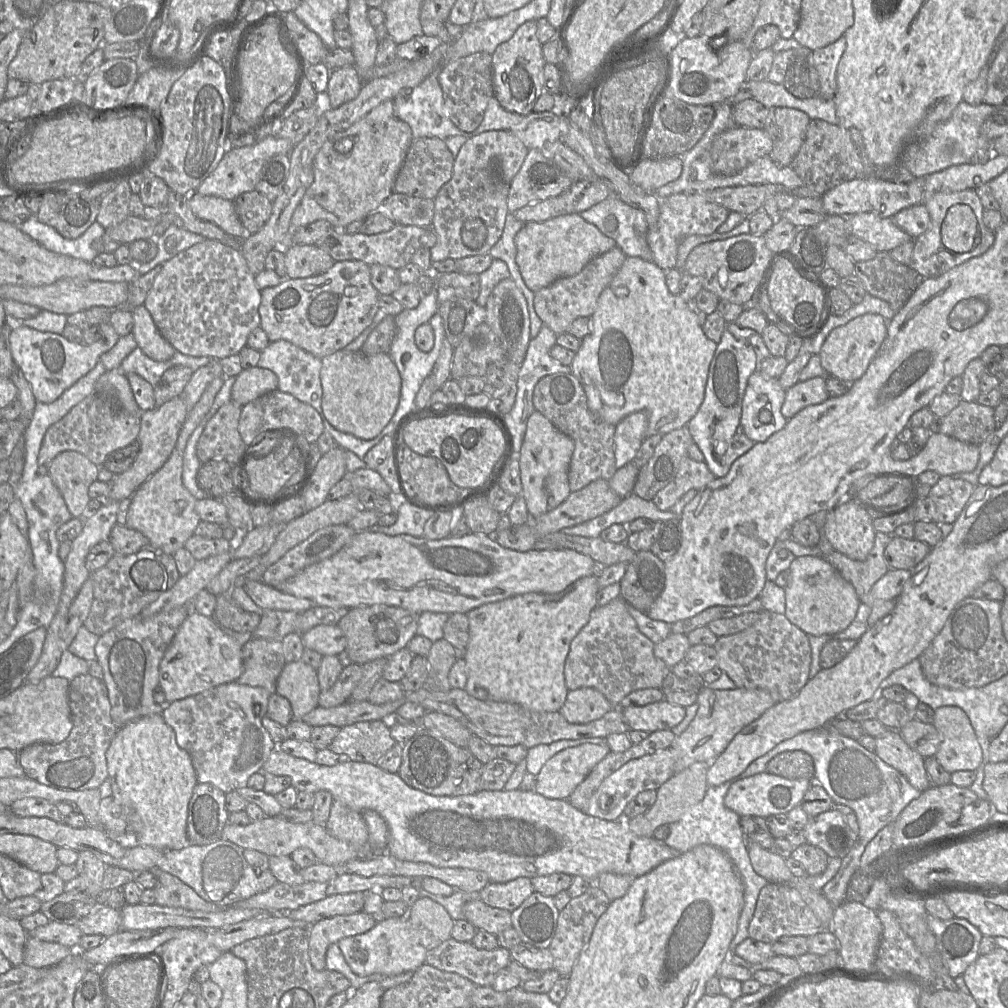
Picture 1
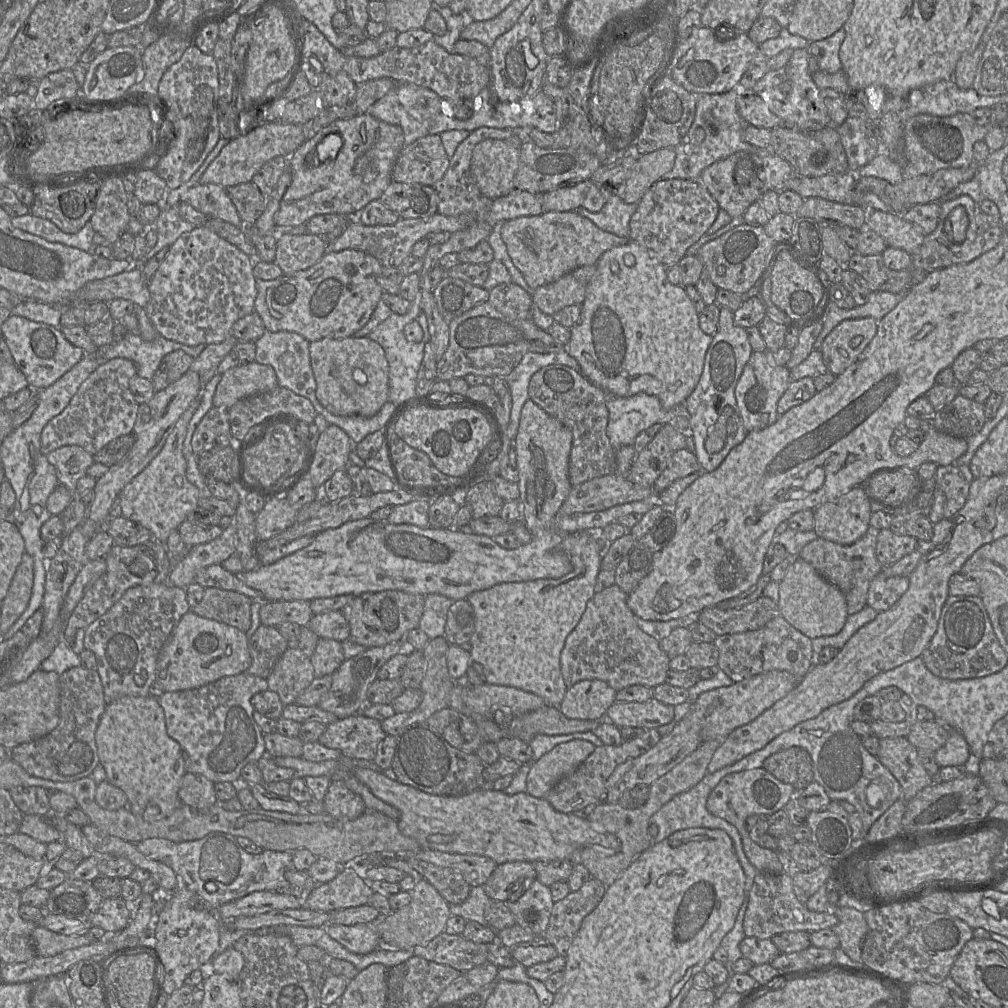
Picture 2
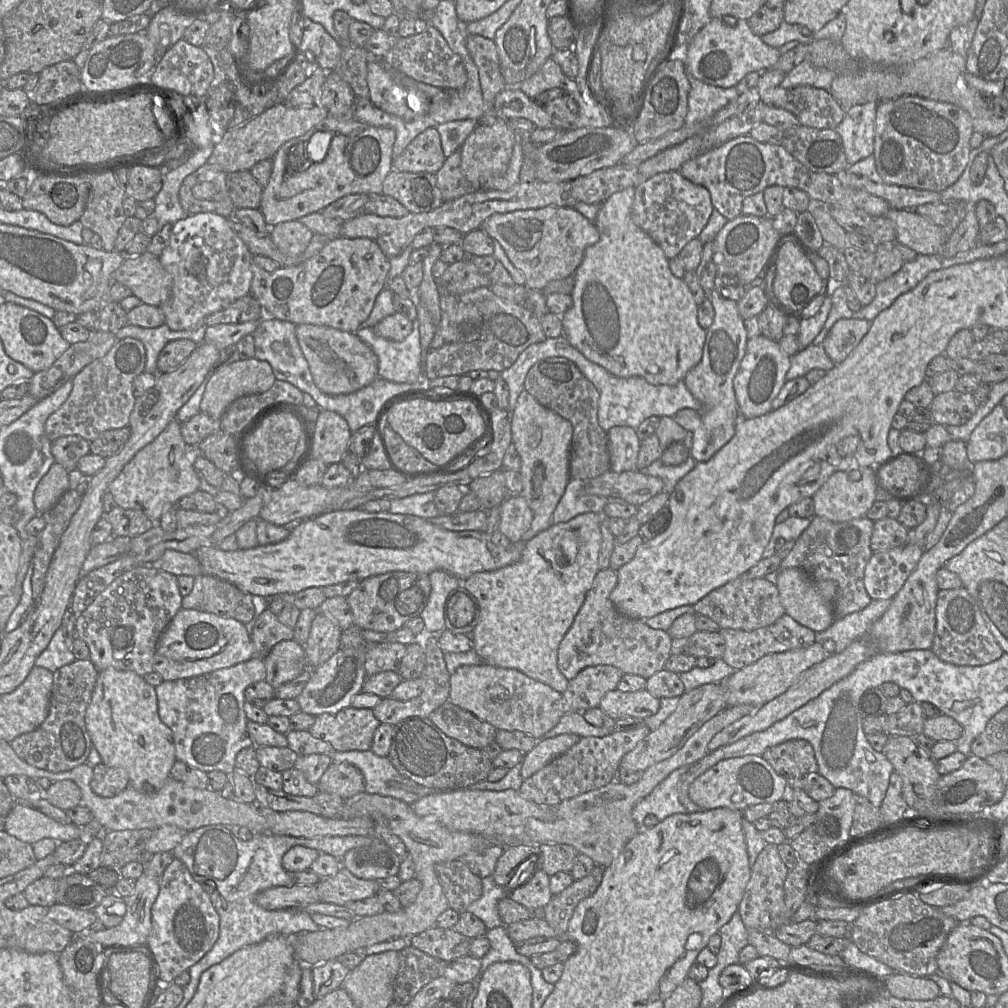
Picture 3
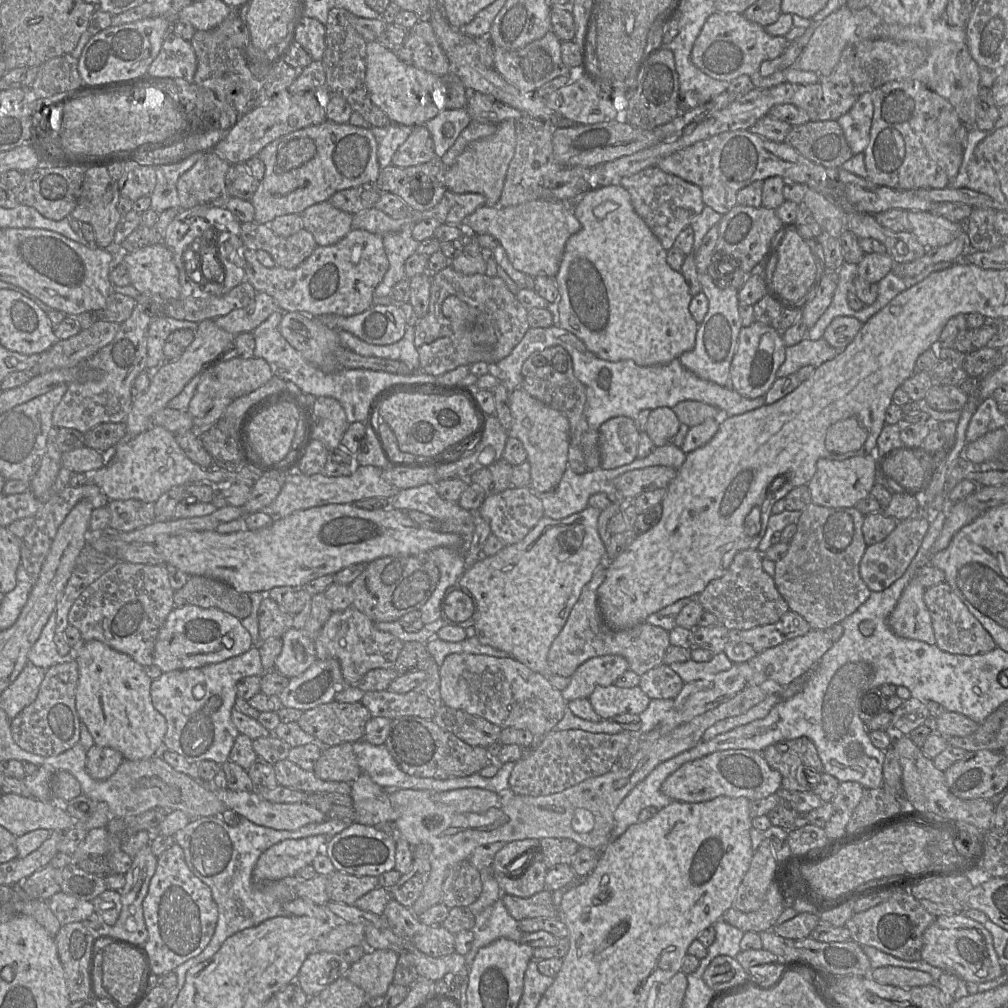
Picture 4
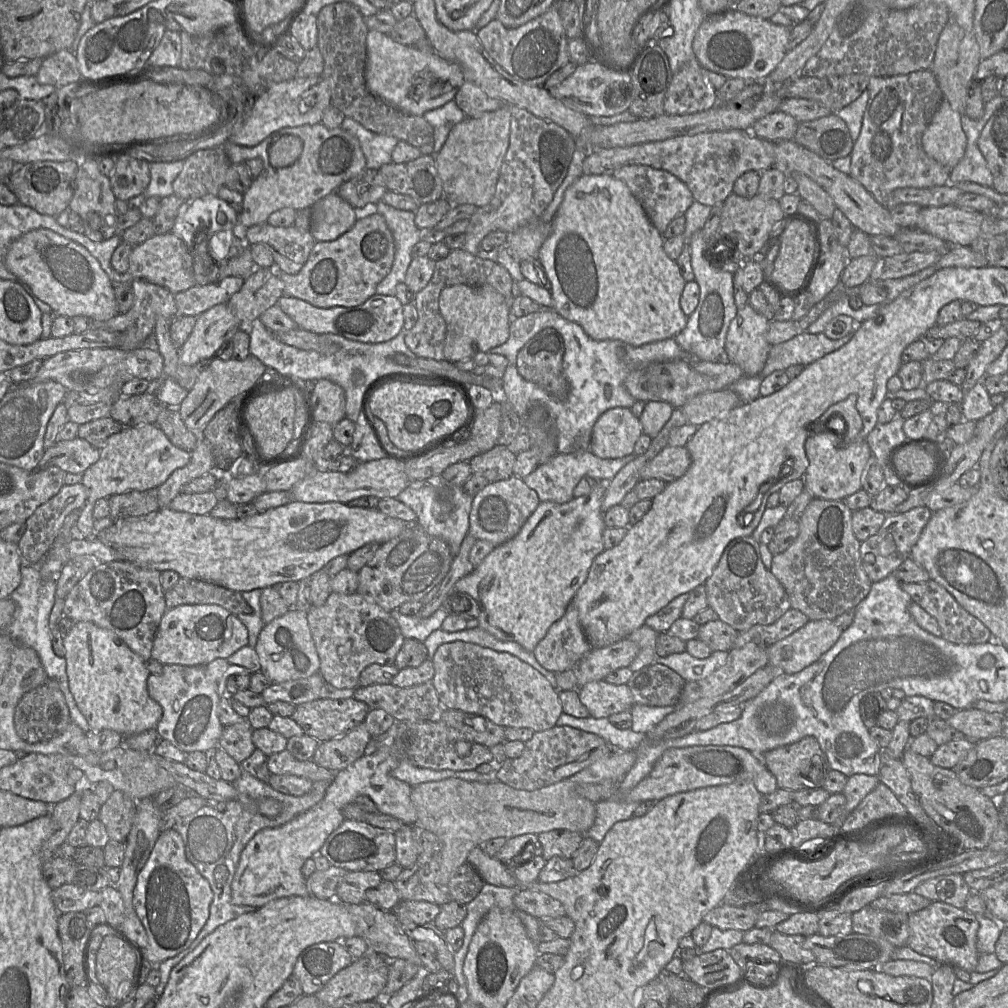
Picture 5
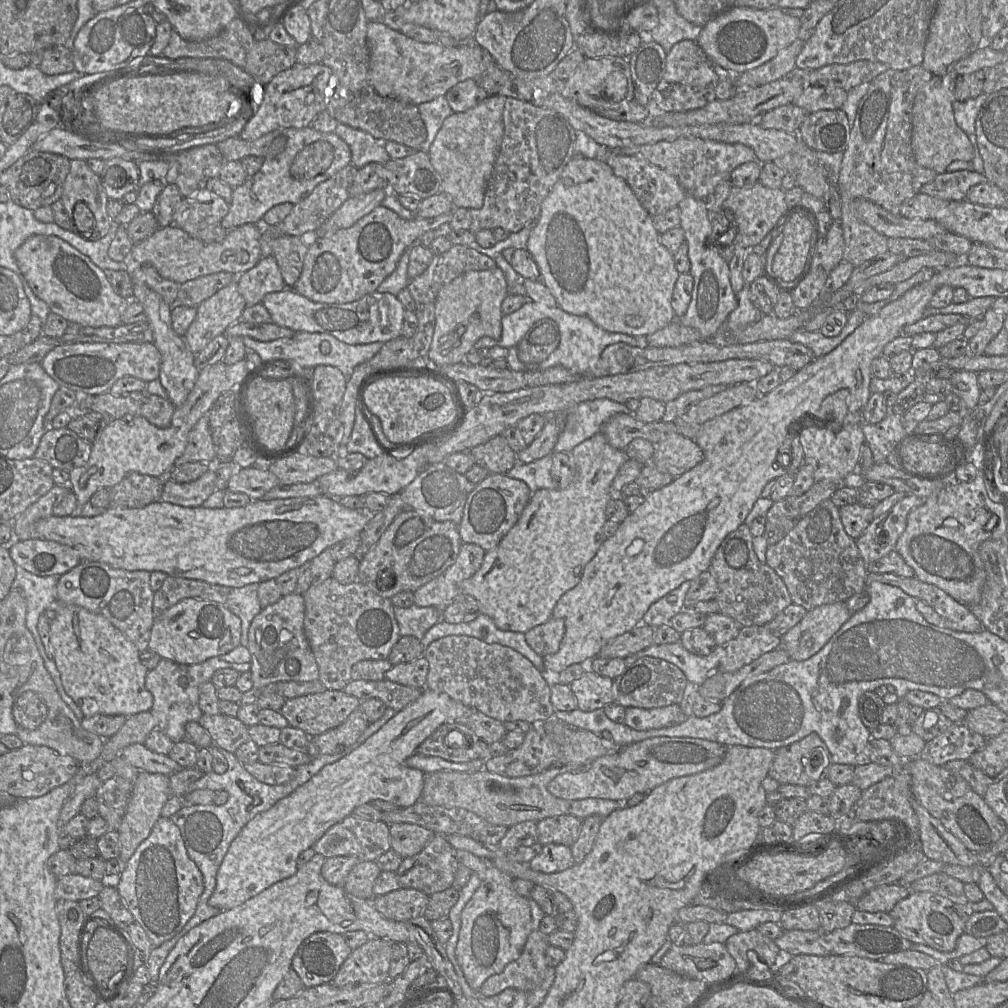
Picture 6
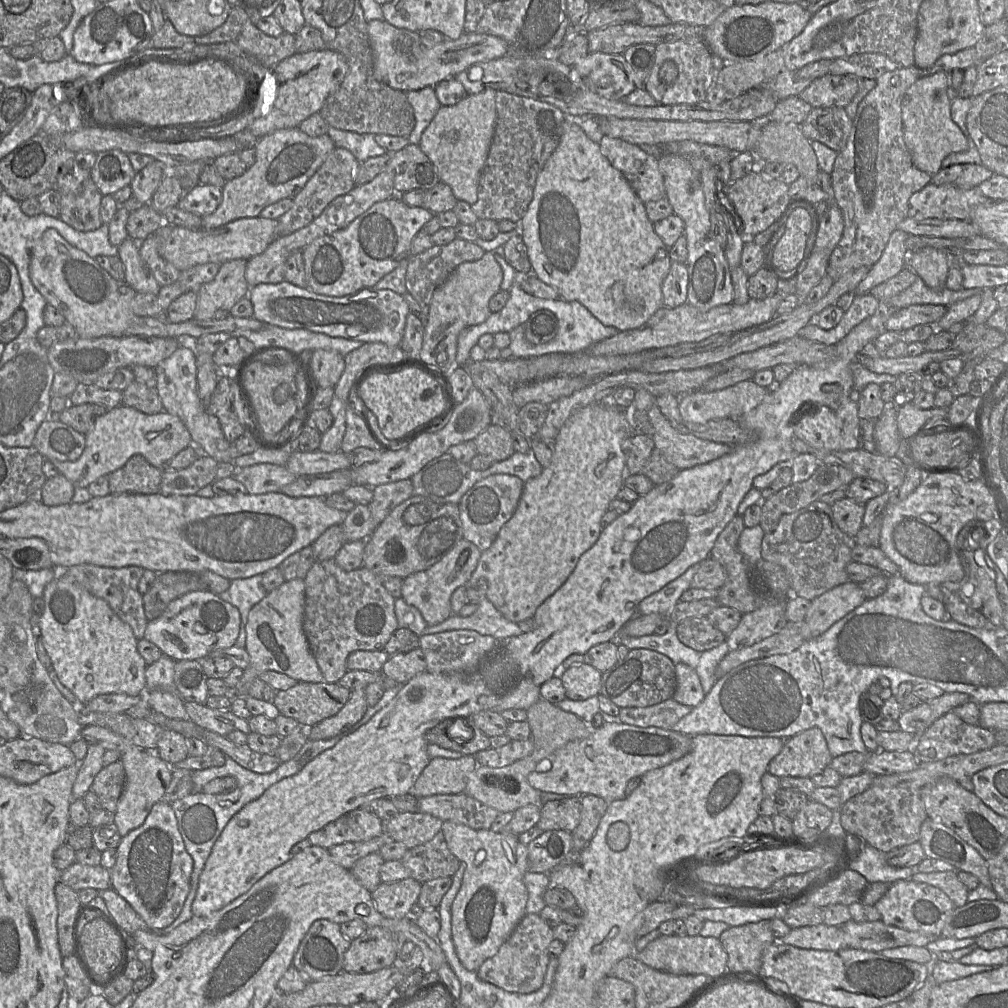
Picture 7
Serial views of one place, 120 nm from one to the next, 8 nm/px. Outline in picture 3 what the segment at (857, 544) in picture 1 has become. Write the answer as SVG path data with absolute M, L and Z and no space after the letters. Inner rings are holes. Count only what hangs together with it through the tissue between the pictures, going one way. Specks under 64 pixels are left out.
M860 467L861 478L850 480L846 471L833 473L813 495L814 513L834 522L866 516L876 501L874 467Z

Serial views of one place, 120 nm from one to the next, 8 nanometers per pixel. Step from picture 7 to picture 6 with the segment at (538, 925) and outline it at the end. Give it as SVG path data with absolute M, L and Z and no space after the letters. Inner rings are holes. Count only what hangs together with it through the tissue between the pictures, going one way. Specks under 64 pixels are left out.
M539 929L533 930L520 956L510 962L501 973L490 976L481 986L480 992L489 997L507 988L531 991L539 987L547 970L545 951L549 946L548 937Z

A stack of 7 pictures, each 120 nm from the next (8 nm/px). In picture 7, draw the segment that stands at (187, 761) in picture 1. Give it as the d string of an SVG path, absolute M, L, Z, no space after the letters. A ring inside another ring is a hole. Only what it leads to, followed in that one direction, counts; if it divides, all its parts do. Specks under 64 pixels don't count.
M62 575L45 587L42 600L39 626L43 646L59 680L80 703L102 694L145 695L148 665L137 650L138 640L105 600Z

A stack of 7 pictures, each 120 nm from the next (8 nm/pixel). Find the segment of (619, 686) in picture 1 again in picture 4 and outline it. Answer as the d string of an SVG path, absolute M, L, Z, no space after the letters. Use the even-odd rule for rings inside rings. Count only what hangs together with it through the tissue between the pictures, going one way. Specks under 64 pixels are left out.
M606 565L594 572L591 580L584 586L578 601L548 652L547 662L550 670L557 675L569 677L590 658L604 655L623 656L629 669L639 676L663 664L664 654L670 645L669 632L659 626L643 622L626 629L610 629L603 621L598 603L598 588L606 577Z

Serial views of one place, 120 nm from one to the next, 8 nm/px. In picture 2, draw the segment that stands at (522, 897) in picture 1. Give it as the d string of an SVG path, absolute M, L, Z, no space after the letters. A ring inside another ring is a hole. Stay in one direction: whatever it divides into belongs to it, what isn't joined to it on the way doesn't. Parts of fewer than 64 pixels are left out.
M513 861L499 864L491 874L487 882L484 884L485 892L493 901L506 902L510 896L518 891L518 889L528 887L528 881L536 879L536 871L534 863L528 861Z

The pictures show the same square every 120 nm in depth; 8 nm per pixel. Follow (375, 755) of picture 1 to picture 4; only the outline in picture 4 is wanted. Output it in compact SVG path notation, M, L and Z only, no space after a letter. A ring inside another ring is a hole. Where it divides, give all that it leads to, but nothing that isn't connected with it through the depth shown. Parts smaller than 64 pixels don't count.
M332 701L303 711L297 723L322 747L327 747L363 740L366 723L371 717L361 702Z

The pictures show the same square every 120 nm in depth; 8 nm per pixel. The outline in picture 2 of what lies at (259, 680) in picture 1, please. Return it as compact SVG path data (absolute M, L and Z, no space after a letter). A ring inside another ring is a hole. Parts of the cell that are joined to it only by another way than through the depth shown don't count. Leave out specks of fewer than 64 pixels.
M261 624L248 638L248 648L251 665L246 672L267 680L288 644L277 627Z

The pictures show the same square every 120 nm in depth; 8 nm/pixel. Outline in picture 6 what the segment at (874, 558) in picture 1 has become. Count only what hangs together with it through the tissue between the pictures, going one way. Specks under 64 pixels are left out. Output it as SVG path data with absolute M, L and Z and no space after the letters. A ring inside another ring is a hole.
M830 498L806 514L781 541L767 547L766 564L782 578L792 602L807 611L824 604L846 602L854 594L865 590L869 573L856 540L843 527L839 507Z

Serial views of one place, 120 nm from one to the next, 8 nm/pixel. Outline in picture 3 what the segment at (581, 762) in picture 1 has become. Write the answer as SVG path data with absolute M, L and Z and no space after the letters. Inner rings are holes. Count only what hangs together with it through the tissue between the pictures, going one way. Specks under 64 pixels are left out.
M561 734L553 738L538 739L535 747L522 758L521 776L529 778L556 757L565 753L581 737L577 734Z

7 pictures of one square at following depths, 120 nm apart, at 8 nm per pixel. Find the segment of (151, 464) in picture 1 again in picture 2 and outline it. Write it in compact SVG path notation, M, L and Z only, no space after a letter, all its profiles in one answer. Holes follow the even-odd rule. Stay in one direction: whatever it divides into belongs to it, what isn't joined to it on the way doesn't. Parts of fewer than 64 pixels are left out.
M188 370L179 380L170 384L167 388L155 392L148 402L139 404L135 425L136 441L130 453L119 463L109 467L107 473L96 480L93 489L94 499L87 507L87 518L105 525L108 522L108 514L113 501L119 496L124 487L138 476L149 463L160 453L168 435L173 430L176 422L189 405L196 399L201 388L198 373Z

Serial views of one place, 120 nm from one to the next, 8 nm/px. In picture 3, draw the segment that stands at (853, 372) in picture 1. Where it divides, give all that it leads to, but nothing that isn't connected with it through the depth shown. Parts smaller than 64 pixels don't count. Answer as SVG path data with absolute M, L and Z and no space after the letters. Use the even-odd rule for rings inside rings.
M840 319L828 332L822 346L835 364L843 362L868 333L871 322L866 319Z

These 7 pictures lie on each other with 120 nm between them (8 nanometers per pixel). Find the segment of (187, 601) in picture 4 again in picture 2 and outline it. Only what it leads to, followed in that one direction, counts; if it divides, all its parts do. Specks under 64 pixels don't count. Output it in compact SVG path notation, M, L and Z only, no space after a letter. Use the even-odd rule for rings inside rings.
M206 587L202 600L191 611L246 633L251 626L251 604L252 599L239 592Z

